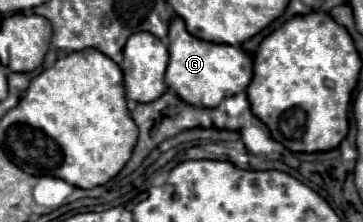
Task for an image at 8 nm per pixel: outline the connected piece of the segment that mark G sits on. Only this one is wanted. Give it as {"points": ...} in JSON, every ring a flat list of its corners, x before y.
{"points":[[175,17,171,21,167,38,169,65,165,83,168,90,175,91,185,103,195,107,217,107,225,97,247,89,249,79,253,77,253,59,240,46,197,39,185,29,185,21,181,17]]}

